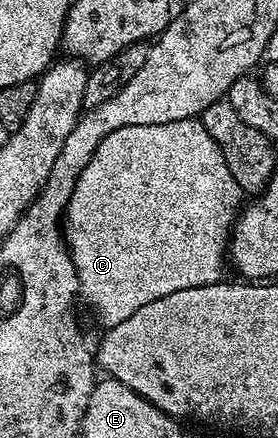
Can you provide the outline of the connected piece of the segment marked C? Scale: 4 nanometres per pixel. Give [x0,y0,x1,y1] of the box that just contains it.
[65,117,244,327]

